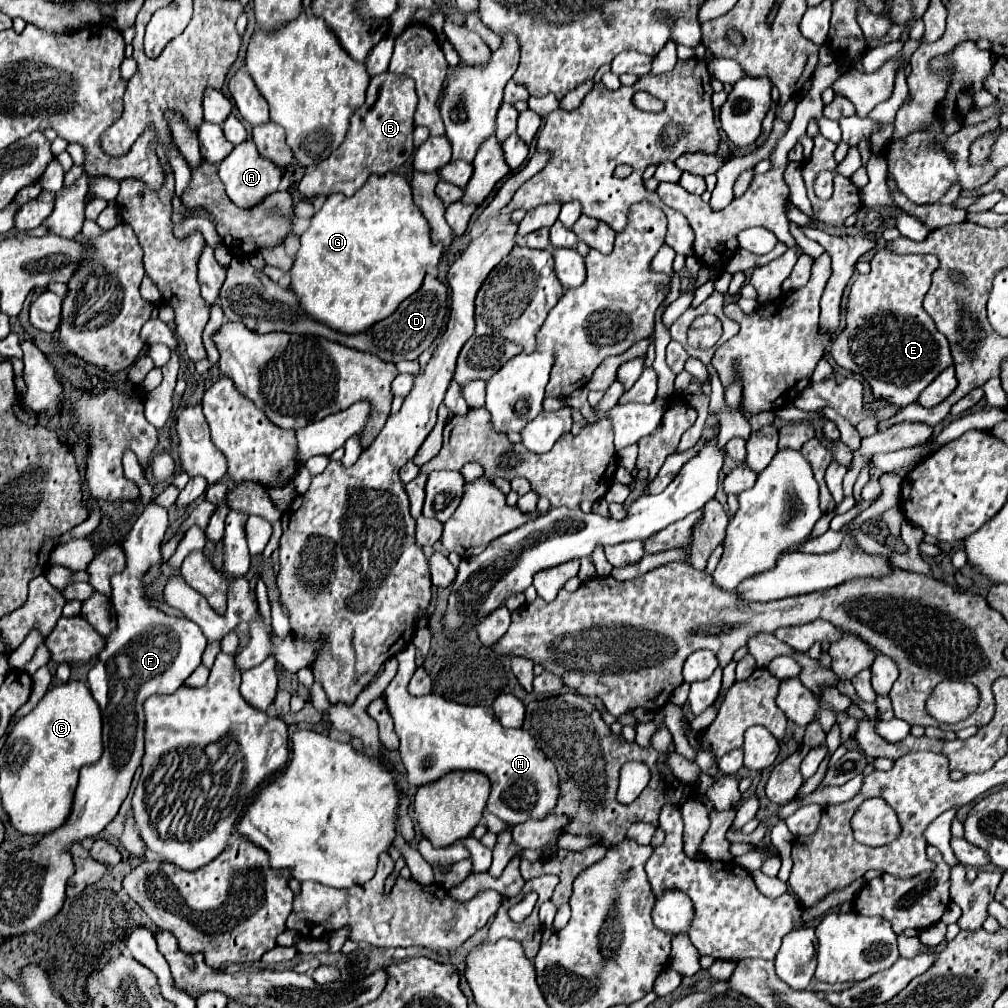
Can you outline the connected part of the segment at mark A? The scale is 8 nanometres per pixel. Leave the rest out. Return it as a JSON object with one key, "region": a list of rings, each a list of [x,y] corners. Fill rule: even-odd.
{"region":[[[244,141],[238,147],[234,147],[234,151],[220,163],[220,181],[226,187],[226,195],[232,199],[234,205],[246,209],[252,207],[256,203],[260,203],[266,195],[274,193],[278,189],[282,171],[268,159],[260,157],[260,153],[256,151],[254,141]]]}

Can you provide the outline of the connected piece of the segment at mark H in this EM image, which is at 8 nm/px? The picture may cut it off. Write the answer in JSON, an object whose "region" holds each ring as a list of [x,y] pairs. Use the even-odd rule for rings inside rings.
{"region":[[[412,643],[396,655],[399,663],[396,677],[390,681],[390,685],[384,691],[384,703],[388,703],[388,713],[394,721],[394,731],[400,737],[400,757],[406,769],[408,783],[414,787],[430,785],[450,771],[478,771],[478,773],[484,773],[492,783],[492,791],[486,803],[486,809],[490,813],[494,813],[496,817],[500,817],[502,821],[510,825],[518,825],[526,821],[528,817],[544,819],[556,807],[556,801],[560,795],[560,783],[558,783],[558,773],[556,773],[554,763],[542,753],[534,737],[524,729],[504,729],[496,721],[492,706],[470,707],[470,705],[454,703],[433,693],[423,697],[410,695],[406,687],[417,669],[415,656],[416,647]]]}

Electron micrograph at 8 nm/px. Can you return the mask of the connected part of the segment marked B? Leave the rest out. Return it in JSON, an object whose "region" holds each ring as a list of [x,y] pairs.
{"region":[[[390,71],[372,77],[366,91],[366,103],[350,117],[350,131],[346,135],[346,141],[338,147],[336,153],[332,153],[326,161],[318,163],[316,169],[304,175],[300,181],[300,193],[308,199],[316,195],[332,195],[334,191],[352,197],[354,191],[360,189],[372,173],[384,175],[402,167],[414,151],[412,117],[416,103],[418,97],[410,77]]]}

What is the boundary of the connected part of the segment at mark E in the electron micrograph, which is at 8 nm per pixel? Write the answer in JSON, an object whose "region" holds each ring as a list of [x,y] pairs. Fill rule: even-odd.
{"region":[[[880,249],[872,261],[872,271],[868,275],[858,275],[852,283],[848,305],[846,305],[846,327],[834,337],[830,345],[830,355],[838,367],[862,375],[876,399],[888,401],[888,405],[906,407],[918,399],[918,395],[944,371],[952,365],[952,355],[948,339],[936,329],[932,317],[924,311],[922,301],[930,289],[932,273],[938,267],[938,259],[930,255],[896,255],[888,249]]]}

